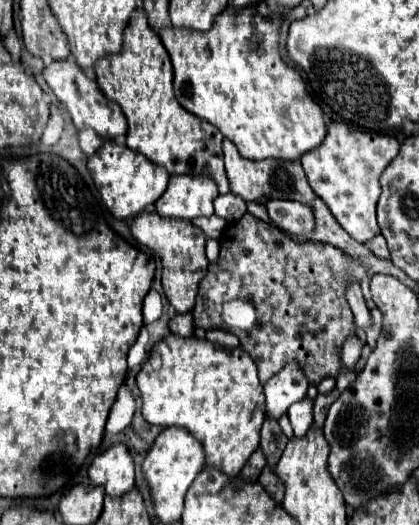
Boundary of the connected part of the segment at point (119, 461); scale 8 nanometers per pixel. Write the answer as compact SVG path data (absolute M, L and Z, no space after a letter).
M124 444L98 454L88 468L90 486L104 486L108 496L124 496L134 488L134 462Z

